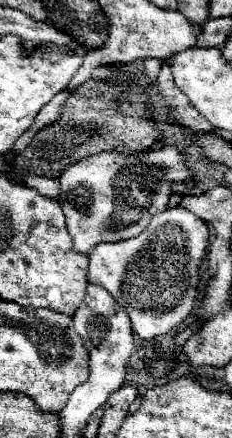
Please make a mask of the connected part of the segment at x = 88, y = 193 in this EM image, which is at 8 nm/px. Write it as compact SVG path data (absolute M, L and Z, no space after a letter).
M160 147L144 153L130 153L130 157L122 157L122 153L100 153L98 157L86 157L86 161L78 161L72 167L66 167L60 177L60 205L66 215L68 231L74 239L74 249L80 253L90 253L98 243L114 243L122 239L136 237L142 229L148 227L154 213L160 213L168 207L168 197L172 195L174 183L186 183L192 177L192 169L186 163L184 153L178 147Z

